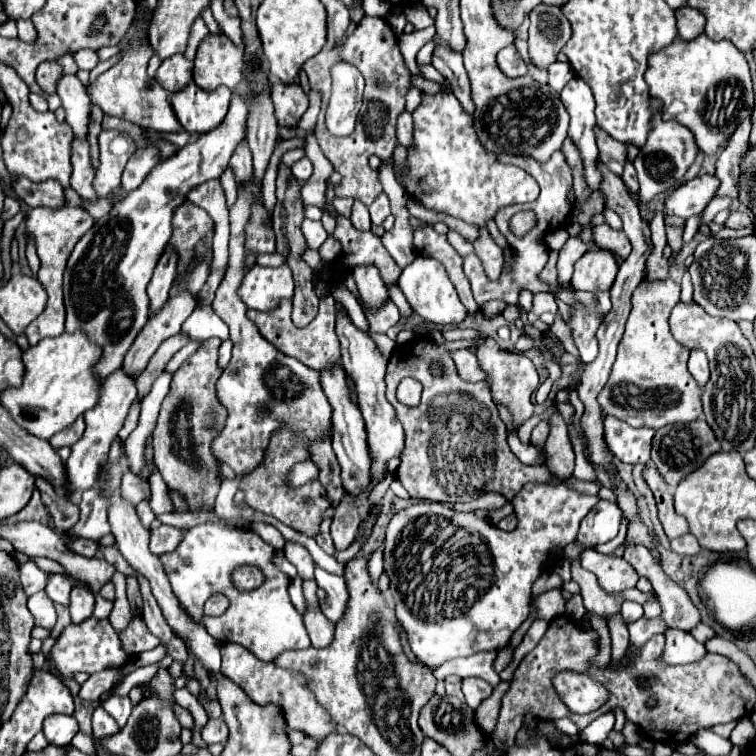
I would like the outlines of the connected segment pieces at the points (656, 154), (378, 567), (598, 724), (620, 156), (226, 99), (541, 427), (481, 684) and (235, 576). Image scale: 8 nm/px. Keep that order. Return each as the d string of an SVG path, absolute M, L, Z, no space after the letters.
M650 97L650 109L652 109L650 133L648 133L648 139L646 139L644 147L640 149L638 157L634 159L634 167L638 171L638 181L640 181L640 197L642 197L640 211L642 211L642 217L644 217L644 211L646 211L644 205L656 193L666 193L666 191L670 191L670 187L680 183L686 169L692 165L692 161L696 157L694 135L688 131L688 127L684 127L676 121L664 121L662 119L662 105L654 97Z
M382 549L376 551L370 561L368 561L368 575L372 581L378 581L378 577L382 575Z
M604 713L604 715L600 715L600 719L592 721L584 731L580 731L580 739L588 741L588 743L604 743L604 739L612 727L614 727L614 715Z
M594 125L594 135L596 135L598 151L600 151L600 161L614 175L622 175L622 167L624 167L624 159L626 159L626 147L624 147L624 143L612 139L610 135L604 135L604 131L598 125Z
M188 83L182 91L170 95L170 105L188 133L206 133L220 125L228 111L232 91L218 87L216 91L204 91L194 83Z
M541 421L532 431L531 443L539 449L543 449L550 432L550 422Z
M470 677L470 679L464 679L464 681L462 681L462 691L464 691L464 695L466 695L466 703L476 709L486 697L490 697L492 687L490 687L484 679Z
M254 565L236 567L234 573L232 573L232 583L234 583L234 587L238 587L240 591L252 591L252 589L260 587L264 581L266 581L264 573L262 573L258 567L254 567Z

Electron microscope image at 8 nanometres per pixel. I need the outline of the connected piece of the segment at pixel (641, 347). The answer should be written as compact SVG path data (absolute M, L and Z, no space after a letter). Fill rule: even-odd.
M672 279L642 281L636 287L610 379L598 395L604 415L614 415L632 427L650 429L688 423L702 415L702 391L686 369L690 351L672 337L668 327L668 315L676 301L680 301L680 285ZM634 387L640 389L640 405L634 403Z

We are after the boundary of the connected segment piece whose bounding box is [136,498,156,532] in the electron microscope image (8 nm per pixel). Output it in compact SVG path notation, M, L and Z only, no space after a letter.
M144 499L142 500L136 507L138 516L146 530L150 532L150 524L152 521L156 518L155 514L153 513L150 505L149 505L150 499Z

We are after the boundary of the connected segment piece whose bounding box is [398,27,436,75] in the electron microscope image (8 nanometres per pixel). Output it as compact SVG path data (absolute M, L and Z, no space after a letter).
M428 27L424 31L413 31L412 33L403 33L399 39L398 44L402 55L404 55L404 61L406 61L406 67L418 75L418 65L416 65L416 53L426 45L436 35L436 29L434 27Z

